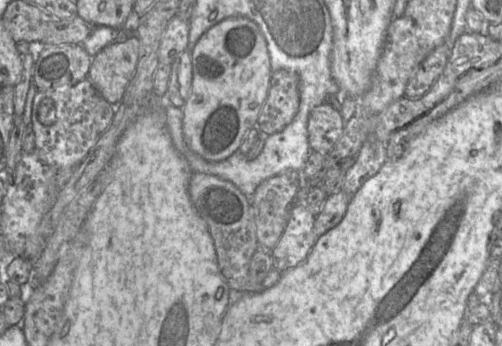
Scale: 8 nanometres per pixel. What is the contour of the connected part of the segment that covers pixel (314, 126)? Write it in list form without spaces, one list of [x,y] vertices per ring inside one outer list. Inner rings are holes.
[[[325,102],[313,108],[307,123],[311,151],[328,154],[340,138],[344,125],[337,106]]]

